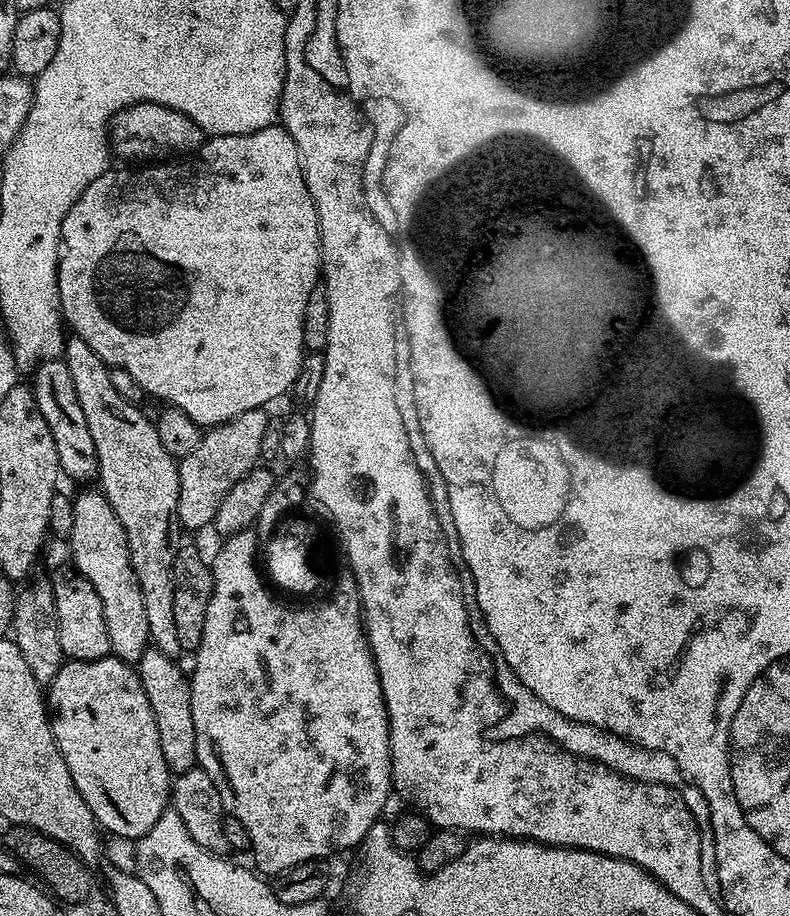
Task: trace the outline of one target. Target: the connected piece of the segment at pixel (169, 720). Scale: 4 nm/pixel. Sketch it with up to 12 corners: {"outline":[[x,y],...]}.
{"outline":[[149,646],[135,665],[162,758],[197,767],[192,686],[173,657]]}

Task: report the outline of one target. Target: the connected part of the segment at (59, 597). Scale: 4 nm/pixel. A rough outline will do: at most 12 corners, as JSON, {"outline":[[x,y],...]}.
{"outline":[[75,567],[50,576],[68,660],[112,650],[102,598]]}

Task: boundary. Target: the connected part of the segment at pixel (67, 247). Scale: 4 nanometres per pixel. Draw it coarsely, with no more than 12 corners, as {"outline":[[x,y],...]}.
{"outline":[[283,126],[113,167],[60,311],[201,429],[306,355],[318,214]]}

